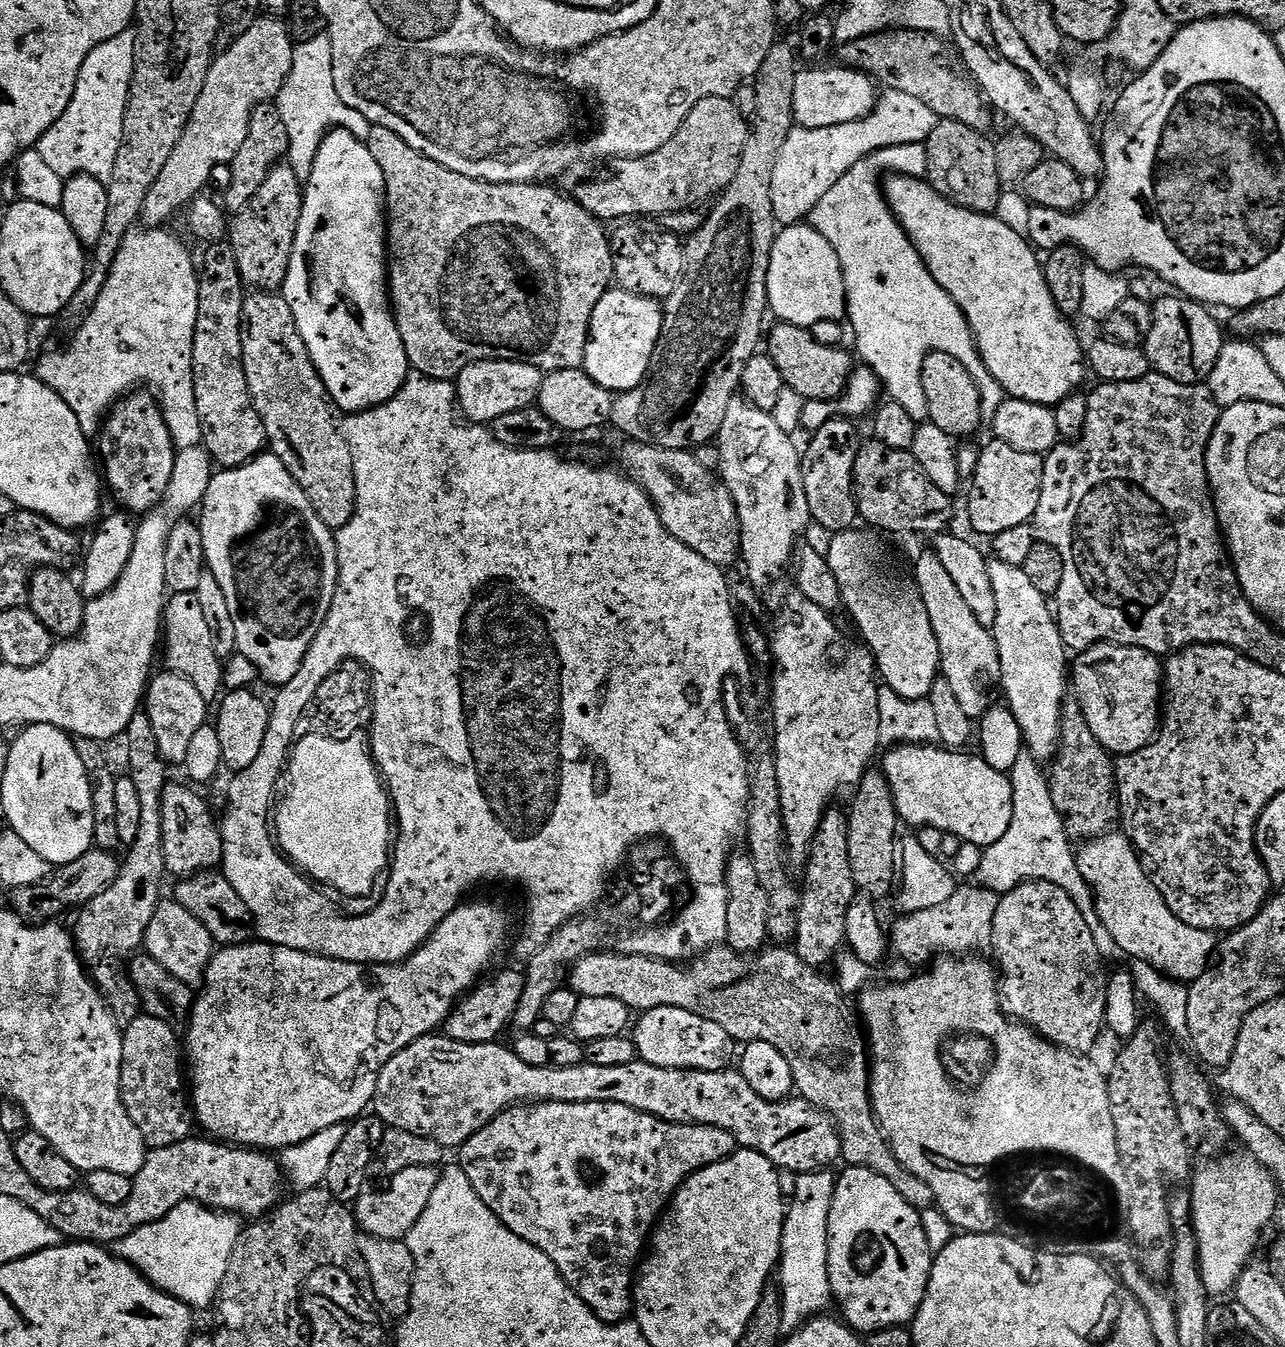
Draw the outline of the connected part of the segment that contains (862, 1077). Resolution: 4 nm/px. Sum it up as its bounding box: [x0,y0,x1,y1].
[566,946,936,1210]

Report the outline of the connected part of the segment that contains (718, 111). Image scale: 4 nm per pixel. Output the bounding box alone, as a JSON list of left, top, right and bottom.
[574,96,750,222]

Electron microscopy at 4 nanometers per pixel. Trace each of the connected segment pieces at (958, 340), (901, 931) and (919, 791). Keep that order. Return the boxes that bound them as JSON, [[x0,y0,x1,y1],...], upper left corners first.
[[807,143,1006,422],[890,884,999,967],[882,743,1014,849]]

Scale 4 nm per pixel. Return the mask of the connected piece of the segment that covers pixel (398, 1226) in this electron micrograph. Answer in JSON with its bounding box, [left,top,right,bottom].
[354,1166,441,1240]

